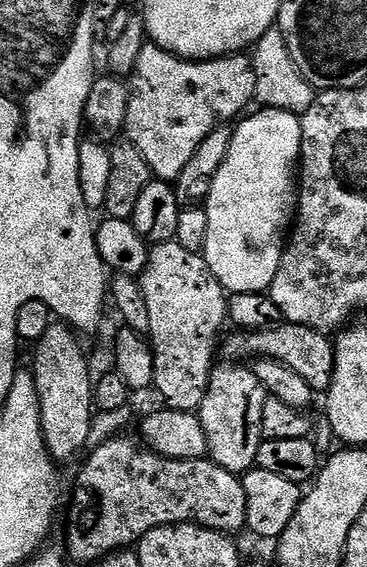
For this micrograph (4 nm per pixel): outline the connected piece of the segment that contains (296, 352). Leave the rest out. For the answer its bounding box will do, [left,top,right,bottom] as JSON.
[222,322,336,393]

